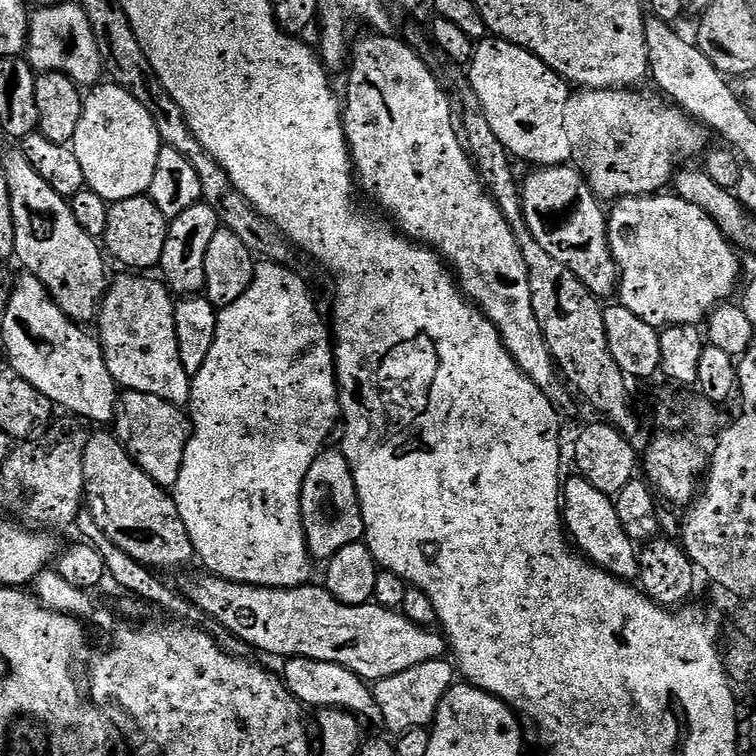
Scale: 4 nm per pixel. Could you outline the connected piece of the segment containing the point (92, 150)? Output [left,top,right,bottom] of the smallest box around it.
[70,82,162,202]

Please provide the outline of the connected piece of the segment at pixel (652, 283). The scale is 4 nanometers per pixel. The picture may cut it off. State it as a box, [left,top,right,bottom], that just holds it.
[607,194,740,330]

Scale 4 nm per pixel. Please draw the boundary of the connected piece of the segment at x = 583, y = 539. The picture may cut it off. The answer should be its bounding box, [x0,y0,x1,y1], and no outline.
[562,474,640,582]

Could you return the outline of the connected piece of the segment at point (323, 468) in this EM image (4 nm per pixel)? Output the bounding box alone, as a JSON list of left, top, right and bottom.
[300,450,364,562]

